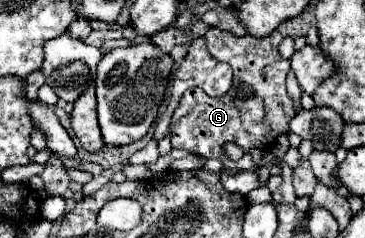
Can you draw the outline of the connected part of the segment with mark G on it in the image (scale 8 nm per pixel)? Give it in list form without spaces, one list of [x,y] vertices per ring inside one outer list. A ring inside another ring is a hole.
[[[212,27],[204,39],[210,55],[218,61],[226,61],[234,69],[234,81],[226,97],[210,97],[202,93],[202,89],[188,89],[182,95],[170,123],[172,147],[188,149],[206,159],[220,159],[224,169],[256,171],[258,165],[252,161],[252,149],[270,149],[270,145],[274,145],[276,139],[288,131],[288,123],[296,115],[284,87],[290,61],[282,59],[278,53],[278,45],[284,37],[278,29],[266,37],[236,37],[230,31]],[[226,141],[244,149],[244,157],[240,161],[230,161],[222,155],[222,145]]]

